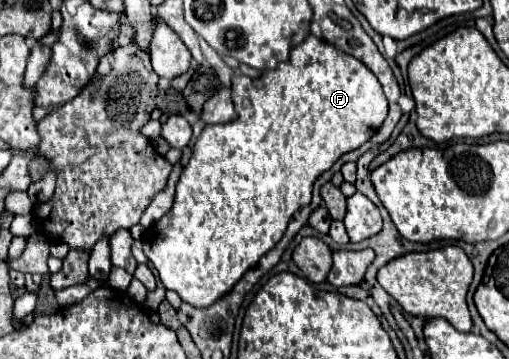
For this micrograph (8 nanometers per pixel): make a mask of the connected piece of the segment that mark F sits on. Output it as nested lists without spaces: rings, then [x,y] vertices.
[[[313,33],[291,49],[289,61],[279,63],[277,69],[265,69],[255,79],[241,73],[233,75],[231,99],[237,119],[227,125],[205,125],[193,145],[189,165],[179,177],[173,207],[141,237],[143,251],[155,265],[165,289],[177,291],[185,303],[195,307],[209,307],[229,293],[243,273],[255,267],[283,237],[293,213],[311,203],[315,179],[343,153],[361,147],[373,137],[387,117],[387,99],[375,75],[361,61],[339,53],[339,49]]]

